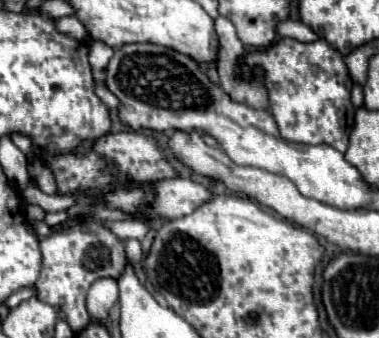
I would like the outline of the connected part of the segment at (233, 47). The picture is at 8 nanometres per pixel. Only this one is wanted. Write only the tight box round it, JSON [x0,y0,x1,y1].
[215,17,269,109]

